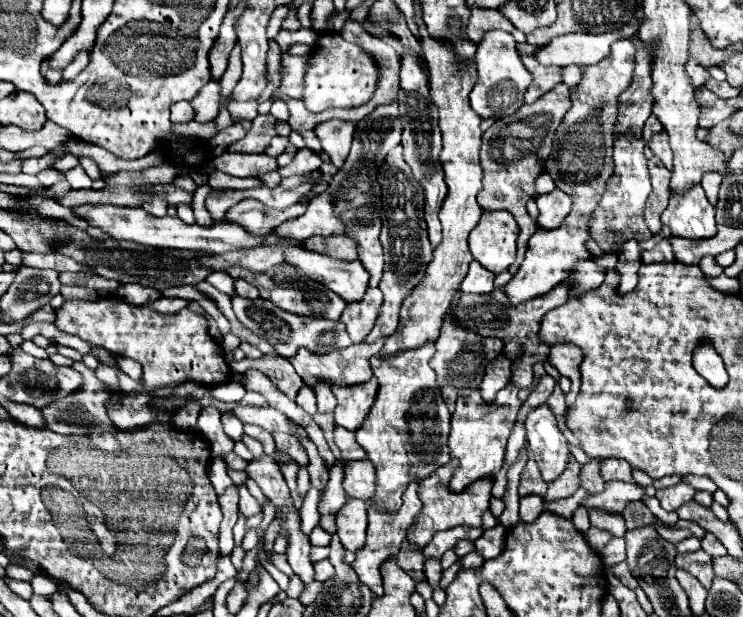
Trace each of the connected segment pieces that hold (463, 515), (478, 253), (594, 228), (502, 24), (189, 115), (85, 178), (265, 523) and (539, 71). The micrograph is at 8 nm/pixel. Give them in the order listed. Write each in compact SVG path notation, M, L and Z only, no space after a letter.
M453 459L447 465L439 467L435 473L431 473L427 479L419 481L419 497L423 501L423 509L415 517L415 521L413 521L413 525L409 527L409 533L407 533L407 541L417 551L421 551L433 539L433 535L439 533L439 531L447 531L447 529L453 529L457 525L481 527L481 515L489 509L491 487L493 487L491 479L479 479L473 485L469 485L463 493L459 493L459 495L449 491L449 479L451 479L451 473L453 473L455 465L457 465L457 461Z
M483 211L481 221L469 235L469 249L485 269L501 273L515 261L517 235L519 229L511 213Z
M629 135L615 141L615 173L607 181L607 191L601 197L601 205L597 205L593 217L589 219L591 237L603 249L611 249L611 245L623 245L627 239L649 239L651 231L643 221L645 201L651 193L651 177L647 169L647 157L643 155L645 143L631 139Z
M471 7L471 17L469 17L469 23L465 27L467 31L467 37L473 41L473 43L479 43L479 39L483 37L485 31L489 29L503 29L503 31L513 31L513 23L509 23L503 13L499 9L477 9L477 7Z
M177 101L175 105L171 105L171 121L173 123L185 123L193 119L193 109L189 105L189 101Z
M77 165L71 171L67 171L65 173L65 179L69 181L71 189L85 189L85 187L91 187L91 183L93 183L81 165Z
M266 499L265 501L262 512L264 514L264 519L262 520L261 524L256 528L259 541L263 538L264 531L268 528L272 519L275 516L275 507L271 505L271 503L269 503L268 499Z
M521 55L521 61L533 75L533 83L525 91L525 103L537 101L543 93L551 91L557 83L561 83L561 67L541 65L533 55Z

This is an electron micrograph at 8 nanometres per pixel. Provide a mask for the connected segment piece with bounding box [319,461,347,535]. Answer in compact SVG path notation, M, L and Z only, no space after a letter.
M337 461L337 465L331 469L329 483L319 501L319 525L329 535L335 533L335 513L347 503L347 495L341 487L341 481L343 481L343 461Z

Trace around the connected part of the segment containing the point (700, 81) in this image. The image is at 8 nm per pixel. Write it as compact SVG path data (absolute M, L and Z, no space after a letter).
M689 59L687 61L687 67L685 67L685 71L687 71L687 75L689 75L689 79L691 79L691 85L695 87L695 89L701 89L707 81L709 81L709 71L705 69L705 67L701 67L701 65L697 65L693 59Z

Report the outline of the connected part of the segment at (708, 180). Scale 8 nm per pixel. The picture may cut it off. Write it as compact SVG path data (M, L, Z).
M705 173L705 177L701 179L701 187L705 189L707 199L711 201L711 205L715 205L715 203L717 203L719 183L721 183L721 175L719 175L719 173Z

